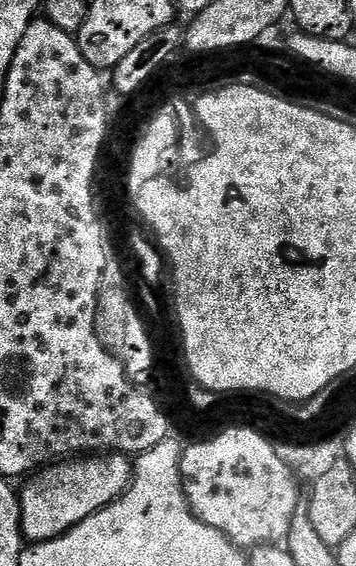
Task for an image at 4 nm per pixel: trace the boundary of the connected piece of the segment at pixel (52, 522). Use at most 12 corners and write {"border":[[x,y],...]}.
{"border":[[117,452],[39,469],[20,490],[23,539],[47,542],[130,487]]}

